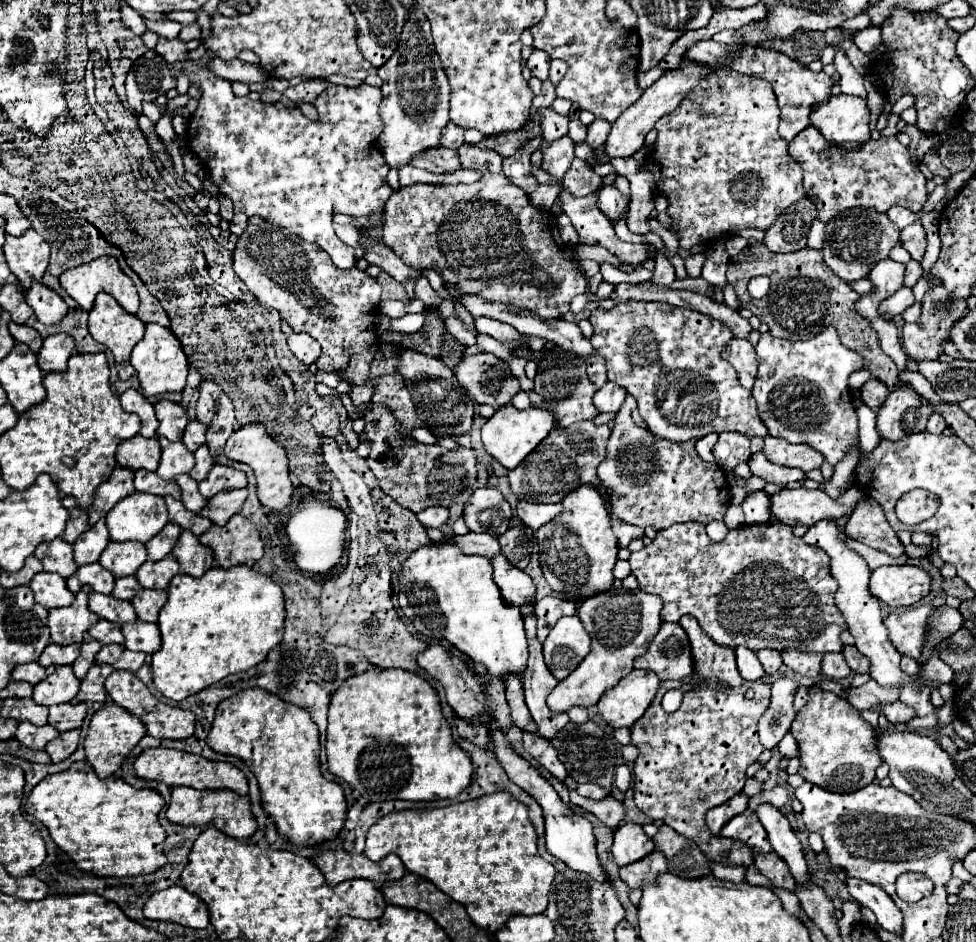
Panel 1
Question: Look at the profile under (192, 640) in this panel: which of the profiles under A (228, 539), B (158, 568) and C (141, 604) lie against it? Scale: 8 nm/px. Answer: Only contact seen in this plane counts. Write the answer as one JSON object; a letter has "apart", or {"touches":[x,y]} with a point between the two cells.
{"A":{"touches":[231,566]},"B":{"touches":[171,579]},"C":{"touches":[162,606]}}

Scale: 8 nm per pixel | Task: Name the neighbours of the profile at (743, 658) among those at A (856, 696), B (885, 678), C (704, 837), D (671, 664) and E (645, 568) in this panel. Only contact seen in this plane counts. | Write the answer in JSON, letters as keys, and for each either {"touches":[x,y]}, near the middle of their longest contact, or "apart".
{"A":"apart","B":"apart","C":{"touches":[739,671]},"D":"apart","E":{"touches":[746,647]}}

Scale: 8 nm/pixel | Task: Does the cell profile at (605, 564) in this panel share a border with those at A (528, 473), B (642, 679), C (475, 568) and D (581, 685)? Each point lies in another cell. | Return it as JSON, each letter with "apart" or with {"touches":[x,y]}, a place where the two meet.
{"A":{"touches":[593,488]},"B":"apart","C":"apart","D":{"touches":[590,596]}}

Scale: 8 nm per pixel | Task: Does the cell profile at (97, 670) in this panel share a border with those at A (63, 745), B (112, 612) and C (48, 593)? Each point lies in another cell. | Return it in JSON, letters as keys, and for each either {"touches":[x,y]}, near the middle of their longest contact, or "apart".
{"A":"apart","B":"apart","C":"apart"}

